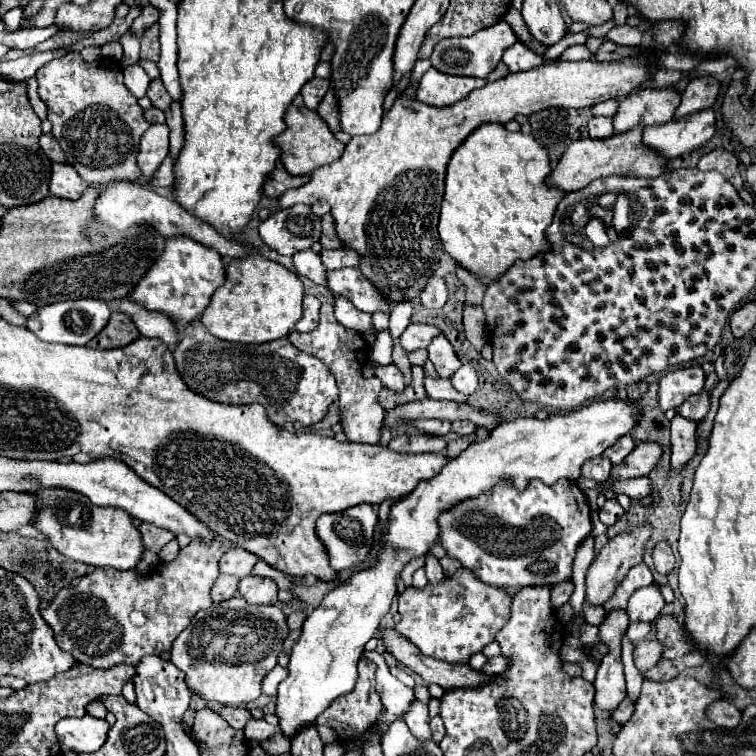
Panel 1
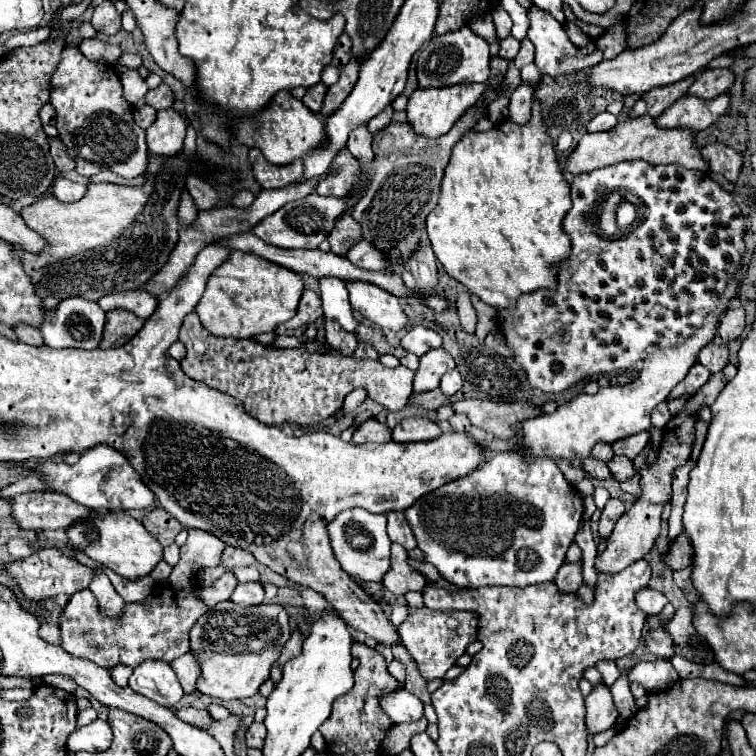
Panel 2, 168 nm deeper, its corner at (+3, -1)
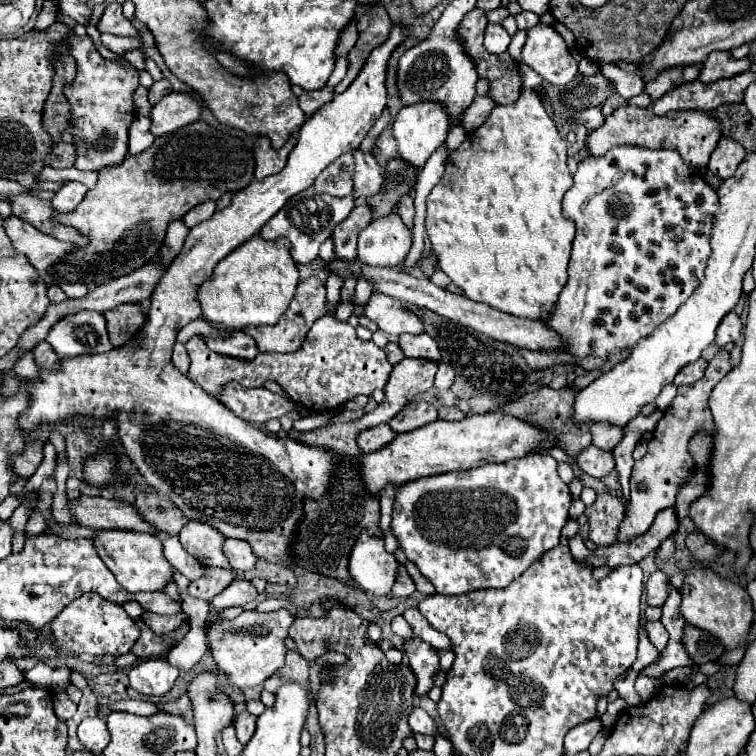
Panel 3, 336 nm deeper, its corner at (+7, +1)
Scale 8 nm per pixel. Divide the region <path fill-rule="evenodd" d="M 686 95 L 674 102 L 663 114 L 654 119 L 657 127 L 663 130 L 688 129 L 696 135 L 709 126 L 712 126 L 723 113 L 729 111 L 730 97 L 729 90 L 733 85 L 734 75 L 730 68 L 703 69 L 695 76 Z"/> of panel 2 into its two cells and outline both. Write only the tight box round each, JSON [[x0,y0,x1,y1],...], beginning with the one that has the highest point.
[[686,68,734,100],[654,93,729,135]]

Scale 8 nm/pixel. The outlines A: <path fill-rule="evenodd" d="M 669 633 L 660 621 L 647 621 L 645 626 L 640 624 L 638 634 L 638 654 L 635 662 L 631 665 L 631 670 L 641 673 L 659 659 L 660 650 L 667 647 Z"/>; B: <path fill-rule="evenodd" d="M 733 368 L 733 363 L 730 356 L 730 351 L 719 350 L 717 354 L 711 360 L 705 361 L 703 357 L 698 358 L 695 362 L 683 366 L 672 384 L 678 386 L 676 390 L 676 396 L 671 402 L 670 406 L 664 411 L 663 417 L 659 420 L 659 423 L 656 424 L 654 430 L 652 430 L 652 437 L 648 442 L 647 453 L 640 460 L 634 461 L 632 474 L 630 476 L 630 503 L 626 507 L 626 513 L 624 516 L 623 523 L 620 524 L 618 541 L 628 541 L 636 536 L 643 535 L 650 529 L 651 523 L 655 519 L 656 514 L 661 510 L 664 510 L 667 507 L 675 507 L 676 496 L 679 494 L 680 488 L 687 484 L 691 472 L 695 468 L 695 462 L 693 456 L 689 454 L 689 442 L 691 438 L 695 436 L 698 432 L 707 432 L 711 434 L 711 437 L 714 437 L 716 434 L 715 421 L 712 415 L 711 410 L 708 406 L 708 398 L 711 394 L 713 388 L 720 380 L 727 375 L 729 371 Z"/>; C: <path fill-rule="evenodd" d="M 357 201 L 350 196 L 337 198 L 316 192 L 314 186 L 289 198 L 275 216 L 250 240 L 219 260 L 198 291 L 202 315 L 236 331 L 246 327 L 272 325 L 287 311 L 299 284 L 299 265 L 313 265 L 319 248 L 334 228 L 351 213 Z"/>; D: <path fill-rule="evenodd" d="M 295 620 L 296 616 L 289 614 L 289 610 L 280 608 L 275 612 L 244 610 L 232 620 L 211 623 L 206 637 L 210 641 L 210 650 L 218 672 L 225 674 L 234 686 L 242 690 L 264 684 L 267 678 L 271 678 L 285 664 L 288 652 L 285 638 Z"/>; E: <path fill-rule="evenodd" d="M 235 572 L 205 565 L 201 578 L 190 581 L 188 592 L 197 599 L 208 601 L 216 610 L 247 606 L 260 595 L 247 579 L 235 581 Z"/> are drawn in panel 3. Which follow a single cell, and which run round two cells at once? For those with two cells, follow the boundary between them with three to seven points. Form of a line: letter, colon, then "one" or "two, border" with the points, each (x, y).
A: two, border (645, 626), (647, 638), (659, 650)
B: two, border (708, 361), (704, 373), (698, 379), (692, 383), (678, 386)
C: two, border (257, 233), (264, 239), (285, 238), (291, 247), (290, 255), (297, 263)
D: one
E: two, border (234, 581), (221, 591), (208, 601)

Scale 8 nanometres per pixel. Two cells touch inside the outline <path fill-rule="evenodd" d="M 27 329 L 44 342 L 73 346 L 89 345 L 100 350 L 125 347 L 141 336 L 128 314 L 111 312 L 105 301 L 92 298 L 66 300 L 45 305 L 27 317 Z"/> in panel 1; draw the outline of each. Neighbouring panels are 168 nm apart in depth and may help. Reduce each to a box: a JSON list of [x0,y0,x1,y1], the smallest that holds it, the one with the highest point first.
[[27,298,111,346],[88,311,141,350]]

